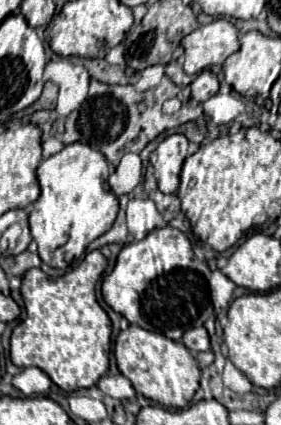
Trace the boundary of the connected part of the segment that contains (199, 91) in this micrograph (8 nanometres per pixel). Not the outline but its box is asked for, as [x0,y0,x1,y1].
[191,69,219,103]

